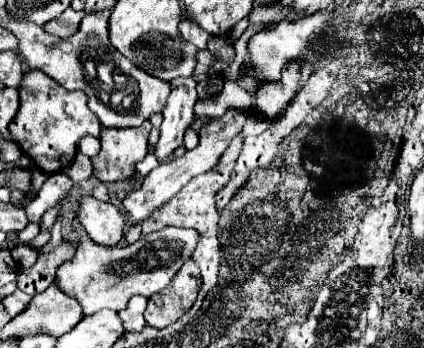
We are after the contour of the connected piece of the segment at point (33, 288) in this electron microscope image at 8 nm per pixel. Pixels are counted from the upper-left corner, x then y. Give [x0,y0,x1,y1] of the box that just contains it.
[18,240,74,296]

